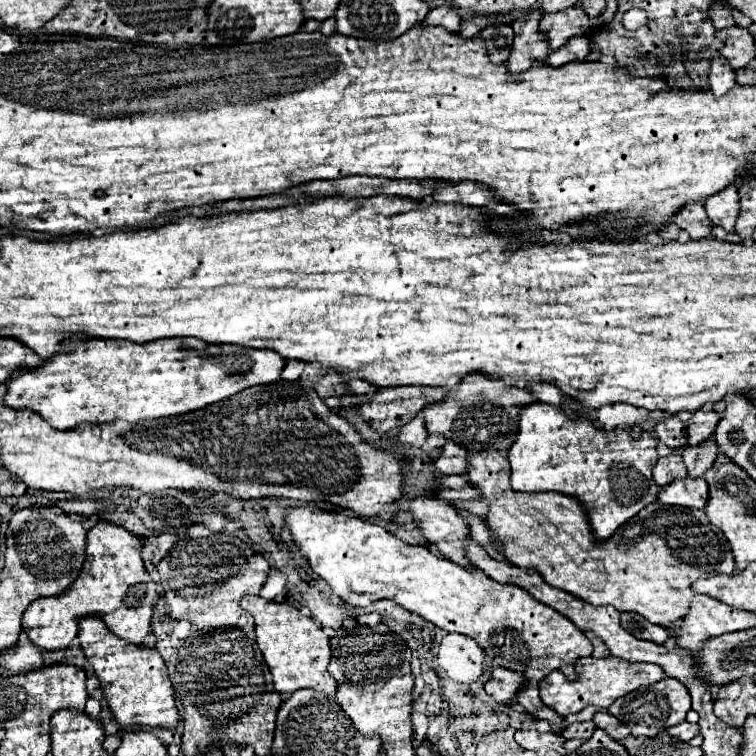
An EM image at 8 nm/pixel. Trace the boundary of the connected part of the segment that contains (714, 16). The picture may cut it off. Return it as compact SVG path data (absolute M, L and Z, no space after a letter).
M712 6L710 8L710 20L714 22L716 30L722 30L722 28L730 28L730 26L736 26L734 22L734 16L728 8L720 8L720 6Z

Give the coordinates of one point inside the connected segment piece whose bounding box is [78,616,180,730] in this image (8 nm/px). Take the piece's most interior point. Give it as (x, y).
(134, 678)

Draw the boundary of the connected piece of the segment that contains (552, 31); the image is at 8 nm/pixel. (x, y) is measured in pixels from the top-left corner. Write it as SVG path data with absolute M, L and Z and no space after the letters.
M572 6L562 12L546 14L540 22L540 28L548 34L550 50L558 50L568 42L568 38L578 34L588 34L588 14L580 6Z

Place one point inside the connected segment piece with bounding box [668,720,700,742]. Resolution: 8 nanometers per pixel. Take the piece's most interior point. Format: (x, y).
(685, 731)

